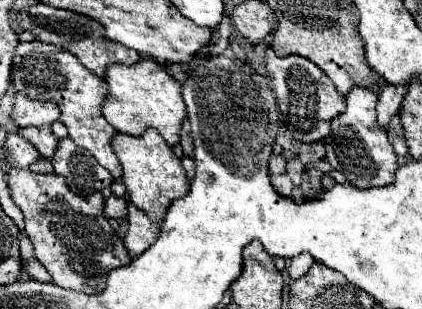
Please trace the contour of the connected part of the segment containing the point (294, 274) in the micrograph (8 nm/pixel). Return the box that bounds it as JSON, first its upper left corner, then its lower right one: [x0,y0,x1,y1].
[289,253,315,279]

